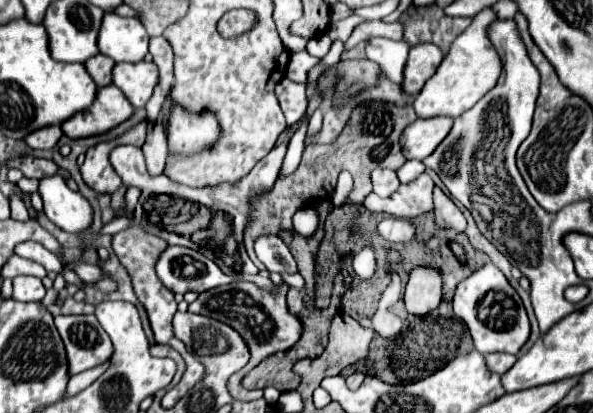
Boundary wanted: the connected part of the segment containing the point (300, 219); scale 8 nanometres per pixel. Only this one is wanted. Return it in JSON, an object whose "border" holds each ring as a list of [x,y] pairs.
{"border":[[[305,207],[305,209],[299,209],[295,215],[293,215],[293,227],[299,235],[303,237],[311,237],[315,235],[315,231],[319,229],[319,211],[313,209],[313,207]]]}

